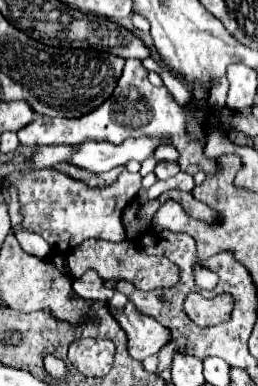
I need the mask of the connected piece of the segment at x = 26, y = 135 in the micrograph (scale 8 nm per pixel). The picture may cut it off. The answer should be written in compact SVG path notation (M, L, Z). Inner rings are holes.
M126 60L124 72L118 80L118 88L114 92L114 100L106 100L94 112L78 118L78 120L62 120L62 118L48 118L48 116L34 116L30 124L18 130L18 138L22 146L50 146L77 145L82 140L106 140L110 144L122 144L128 138L162 138L166 144L174 146L180 152L178 164L180 170L194 176L196 172L216 174L218 162L216 158L204 156L206 136L204 140L196 140L186 134L186 106L180 106L166 86L152 86L148 80L148 70L144 68L142 60Z

